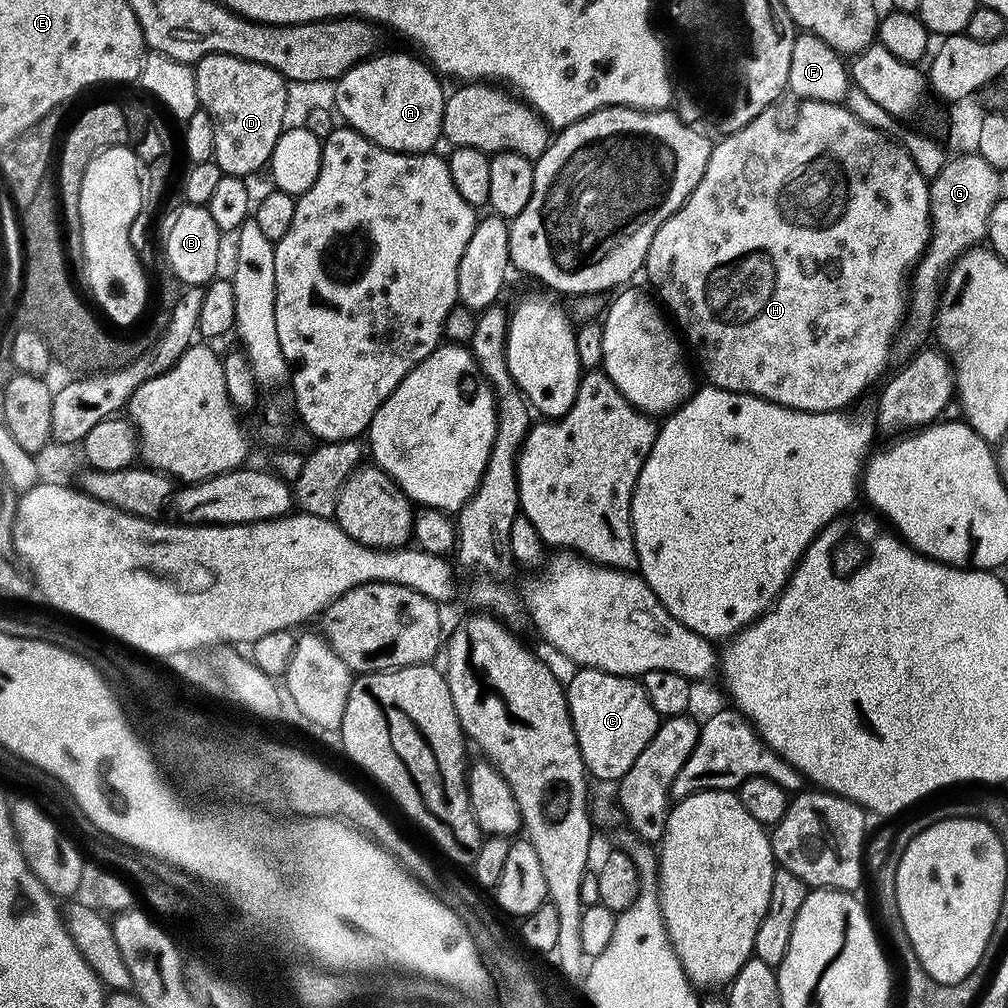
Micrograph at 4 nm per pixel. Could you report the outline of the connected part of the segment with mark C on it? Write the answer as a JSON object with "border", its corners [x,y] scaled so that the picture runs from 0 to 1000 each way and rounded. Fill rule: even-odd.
{"border":[[[575,663],[567,671],[567,676],[563,676],[563,703],[571,729],[571,739],[579,753],[584,767],[595,774],[607,774],[613,776],[629,760],[633,748],[641,744],[641,736],[649,732],[649,728],[655,719],[656,710],[651,707],[645,692],[641,688],[638,678],[626,671],[614,671],[598,667],[592,663]]]}

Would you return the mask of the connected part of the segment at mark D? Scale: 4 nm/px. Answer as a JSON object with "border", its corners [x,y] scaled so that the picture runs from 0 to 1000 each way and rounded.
{"border":[[[224,54],[201,56],[192,64],[194,73],[194,92],[198,98],[198,107],[208,113],[212,125],[212,149],[210,154],[219,172],[223,175],[244,176],[257,172],[269,160],[270,150],[276,141],[280,125],[280,113],[283,112],[286,84],[278,72],[268,65],[232,58]]]}

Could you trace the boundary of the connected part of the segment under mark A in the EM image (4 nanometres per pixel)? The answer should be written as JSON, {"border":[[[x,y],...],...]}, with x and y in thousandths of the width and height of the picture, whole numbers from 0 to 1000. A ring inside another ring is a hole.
{"border":[[[385,52],[382,56],[370,54],[363,60],[343,69],[336,79],[332,80],[332,110],[342,124],[357,131],[364,139],[376,147],[388,151],[429,151],[433,142],[438,142],[438,111],[442,87],[439,87],[438,76],[420,59],[412,60],[401,52]]]}

